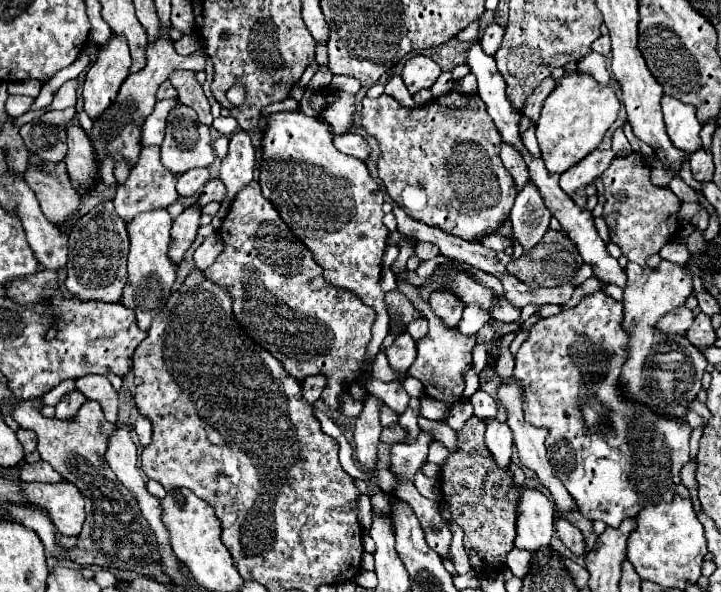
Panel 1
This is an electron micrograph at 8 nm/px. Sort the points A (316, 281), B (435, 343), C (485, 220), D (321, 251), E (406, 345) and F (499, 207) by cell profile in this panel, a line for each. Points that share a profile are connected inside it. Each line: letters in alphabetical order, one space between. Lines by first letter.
A
B
C F
D
E

